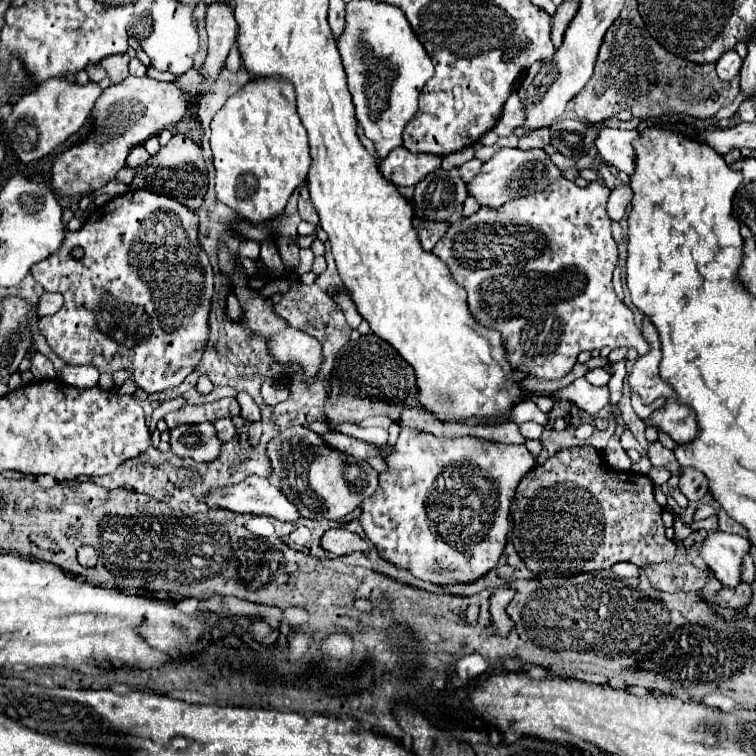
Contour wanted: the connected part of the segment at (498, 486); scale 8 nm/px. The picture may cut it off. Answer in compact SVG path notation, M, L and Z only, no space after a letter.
M402 429L394 451L386 457L388 471L380 475L380 487L362 501L360 523L378 553L396 567L410 569L418 579L432 583L468 583L496 567L510 529L510 501L518 481L534 467L526 445L506 445L480 437L434 437Z

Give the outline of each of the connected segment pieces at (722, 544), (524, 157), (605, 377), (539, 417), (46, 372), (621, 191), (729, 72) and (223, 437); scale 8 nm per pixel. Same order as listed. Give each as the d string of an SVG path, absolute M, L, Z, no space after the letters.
M712 531L698 547L698 553L720 583L736 587L740 583L742 557L744 553L748 553L748 549L750 549L748 539L740 535Z
M500 149L490 161L482 165L482 171L476 175L474 181L468 183L470 195L474 195L480 205L488 207L500 207L514 199L514 195L530 195L544 191L548 185L552 185L558 177L562 177L562 171L550 161L548 153L544 149Z
M590 369L584 377L592 385L606 385L610 381L610 373L606 369Z
M527 400L517 404L512 409L511 415L509 417L506 417L504 420L491 419L488 424L500 424L508 421L518 425L524 422L533 421L545 426L548 423L548 417L547 414L538 408L535 402L532 400Z
M28 349L26 357L32 359L30 371L36 377L36 381L54 381L56 379L56 371L52 367L52 361L48 357L44 357L40 351L36 349Z
M620 183L618 187L612 189L610 201L608 201L608 213L610 213L612 221L620 221L626 215L626 211L632 205L632 197L634 197L634 191L632 191L630 183Z
M736 51L724 53L724 57L720 57L720 61L716 63L716 71L718 71L720 81L730 83L740 73L740 67L742 67L742 57Z
M220 419L220 421L214 421L214 427L216 427L216 433L218 433L218 439L222 443L228 443L234 435L236 435L236 427L232 425L230 419Z

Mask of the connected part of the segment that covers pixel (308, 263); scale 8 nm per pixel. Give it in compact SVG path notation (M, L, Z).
M310 248L300 249L299 252L300 263L296 268L296 273L301 276L304 273L311 271L311 267L315 258L312 250Z

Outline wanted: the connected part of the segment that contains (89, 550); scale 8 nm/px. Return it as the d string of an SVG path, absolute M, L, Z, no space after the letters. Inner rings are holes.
M88 545L80 547L80 549L78 549L78 561L80 561L84 567L94 567L96 561L98 561L96 549L94 549L94 547L88 547Z

